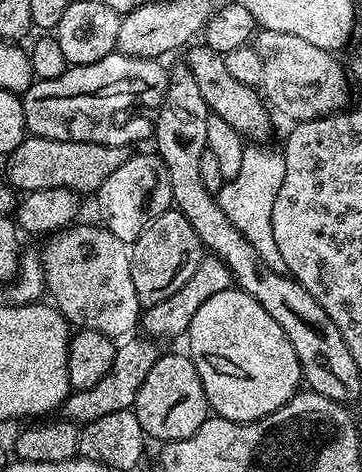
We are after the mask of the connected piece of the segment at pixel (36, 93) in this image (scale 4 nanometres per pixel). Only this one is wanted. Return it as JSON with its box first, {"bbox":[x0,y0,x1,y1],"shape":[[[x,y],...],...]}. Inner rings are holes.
{"bbox":[21,51,169,147],"shape":[[[118,51],[97,59],[97,63],[72,65],[57,79],[32,80],[31,86],[21,94],[28,134],[58,141],[80,141],[102,145],[131,147],[134,141],[143,141],[152,136],[156,116],[163,108],[167,94],[169,73],[162,69],[158,60],[149,57],[130,57]]]}

